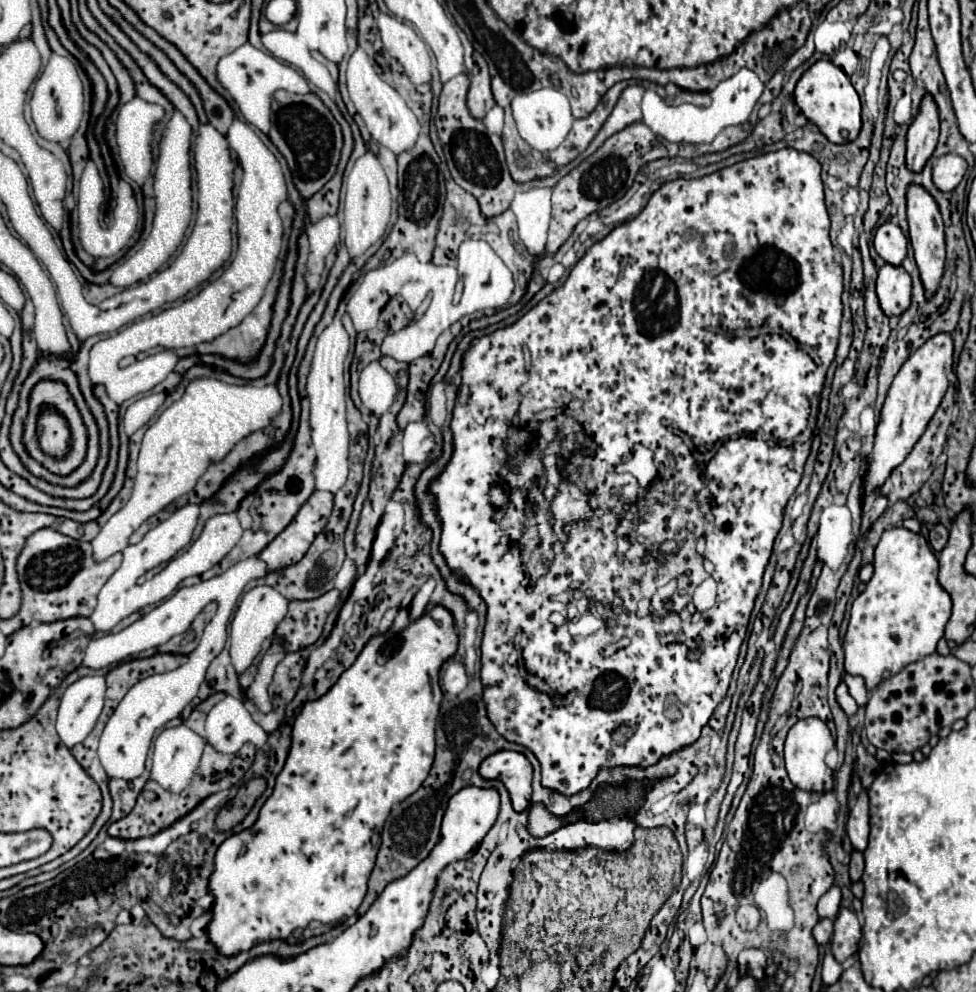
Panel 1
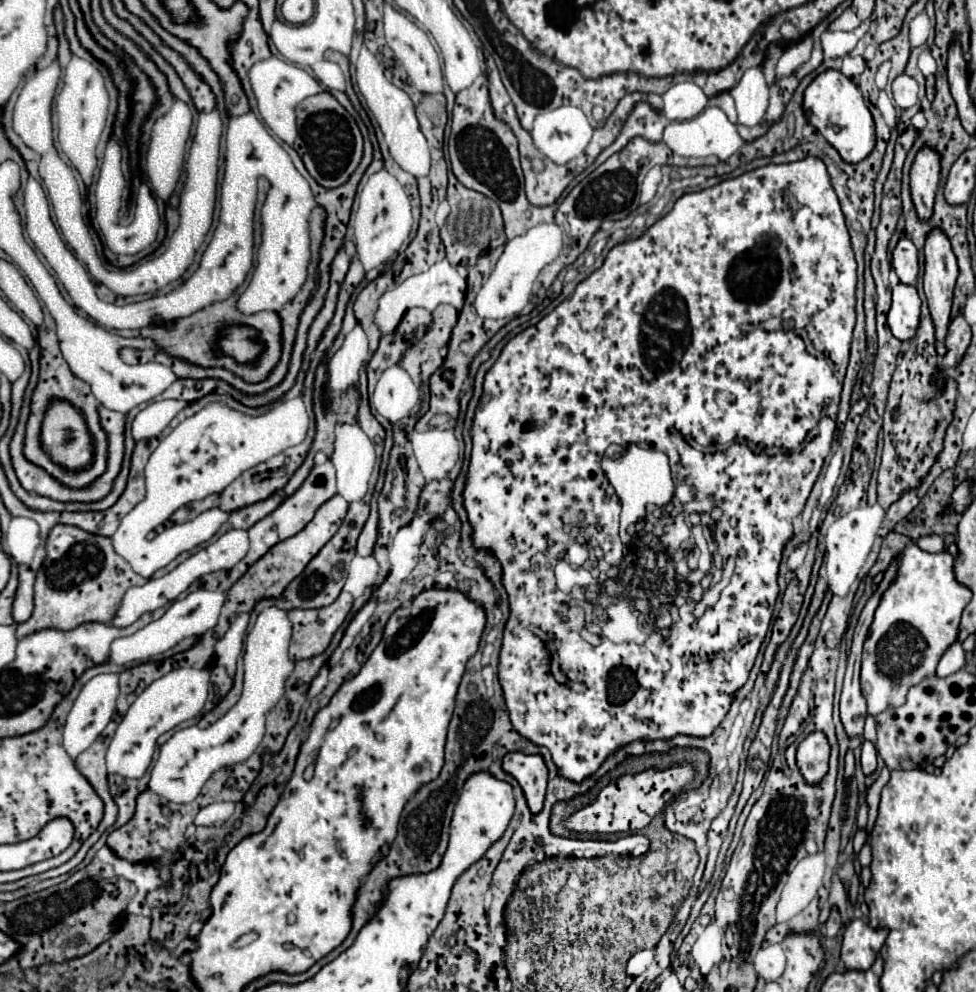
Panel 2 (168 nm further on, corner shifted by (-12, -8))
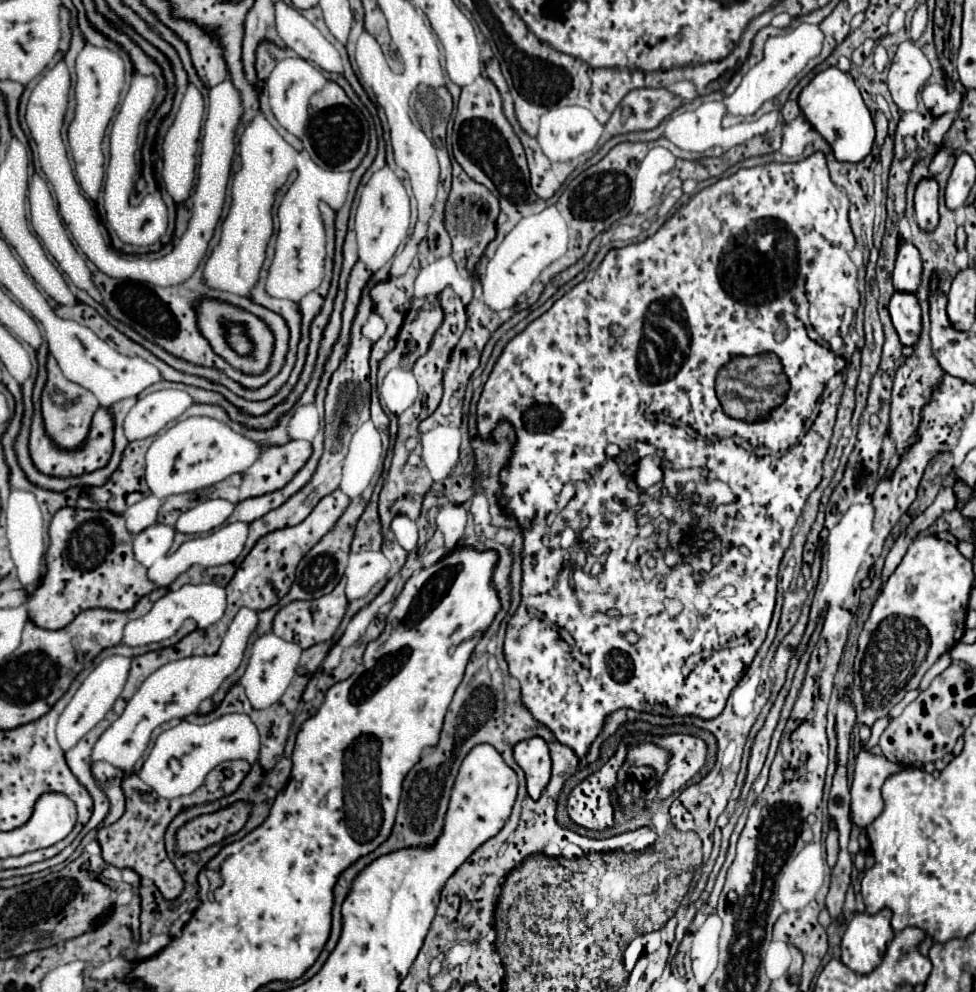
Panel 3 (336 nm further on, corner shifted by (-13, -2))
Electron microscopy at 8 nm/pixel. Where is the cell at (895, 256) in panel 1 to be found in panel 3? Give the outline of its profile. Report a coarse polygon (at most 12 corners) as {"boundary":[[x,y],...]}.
{"boundary":[[904,242],[892,282],[896,292],[916,292],[922,276],[920,252]]}

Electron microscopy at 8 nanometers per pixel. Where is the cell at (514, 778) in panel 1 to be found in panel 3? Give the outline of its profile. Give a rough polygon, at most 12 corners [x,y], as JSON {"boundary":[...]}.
{"boundary":[[538,736],[514,746],[528,794],[538,800],[552,770],[548,744]]}

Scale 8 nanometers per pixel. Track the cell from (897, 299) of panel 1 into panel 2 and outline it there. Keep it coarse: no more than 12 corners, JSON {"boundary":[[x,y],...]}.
{"boundary":[[911,284],[893,286],[887,324],[895,338],[911,340],[921,298]]}

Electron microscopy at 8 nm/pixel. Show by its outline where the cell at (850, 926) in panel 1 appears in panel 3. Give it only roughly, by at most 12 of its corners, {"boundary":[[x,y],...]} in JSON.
{"boundary":[[888,908],[856,914],[842,936],[842,962],[870,974],[892,938]]}

